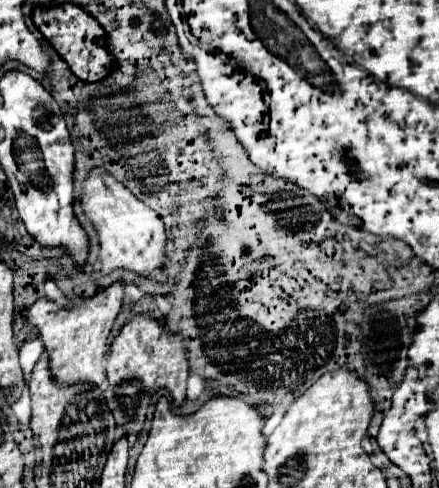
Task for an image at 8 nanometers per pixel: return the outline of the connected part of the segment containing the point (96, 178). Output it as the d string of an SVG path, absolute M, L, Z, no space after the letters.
M92 169L88 179L84 181L84 197L82 209L92 225L98 229L100 237L100 263L102 273L108 275L114 269L122 267L134 271L140 277L156 279L158 283L166 283L168 275L164 273L166 263L166 229L156 211L136 199L122 183L104 173L102 169Z

